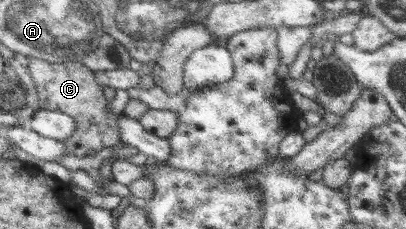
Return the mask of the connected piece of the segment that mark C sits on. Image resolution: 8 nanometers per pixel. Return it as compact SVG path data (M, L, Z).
M28 58L28 72L36 86L38 104L44 110L58 110L74 120L76 129L64 139L64 150L72 156L92 156L102 148L113 147L120 141L116 118L108 111L108 102L102 95L102 86L94 82L93 72L82 62L67 61L56 64L37 58Z

